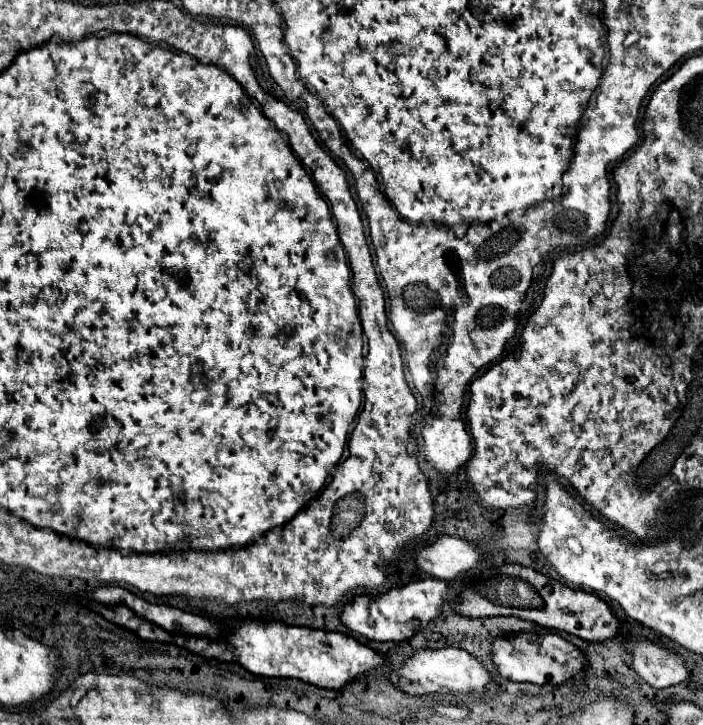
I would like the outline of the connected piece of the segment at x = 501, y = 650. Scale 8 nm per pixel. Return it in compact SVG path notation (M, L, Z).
M526 632L514 636L502 636L492 642L492 662L502 678L514 682L532 682L532 684L562 684L576 672L580 672L580 660L576 660L570 652L576 649L570 642L560 638L558 634L540 634L540 644L530 644L530 636Z

